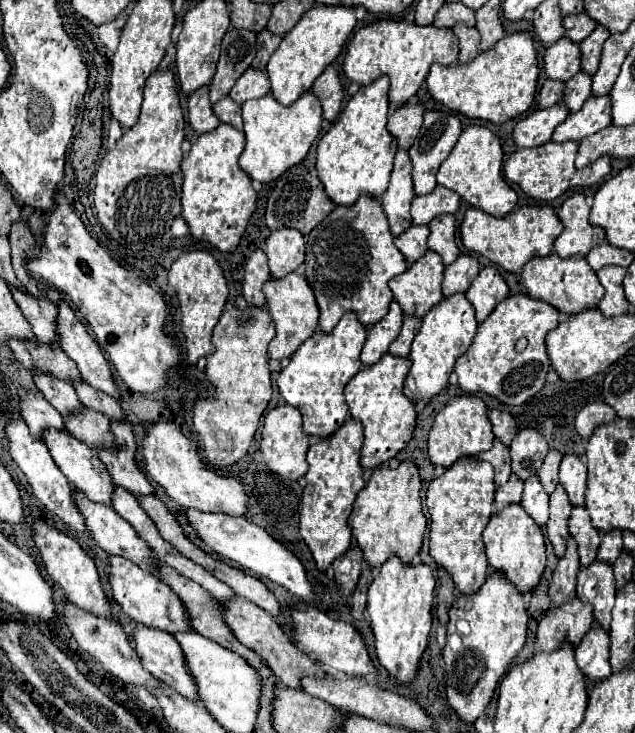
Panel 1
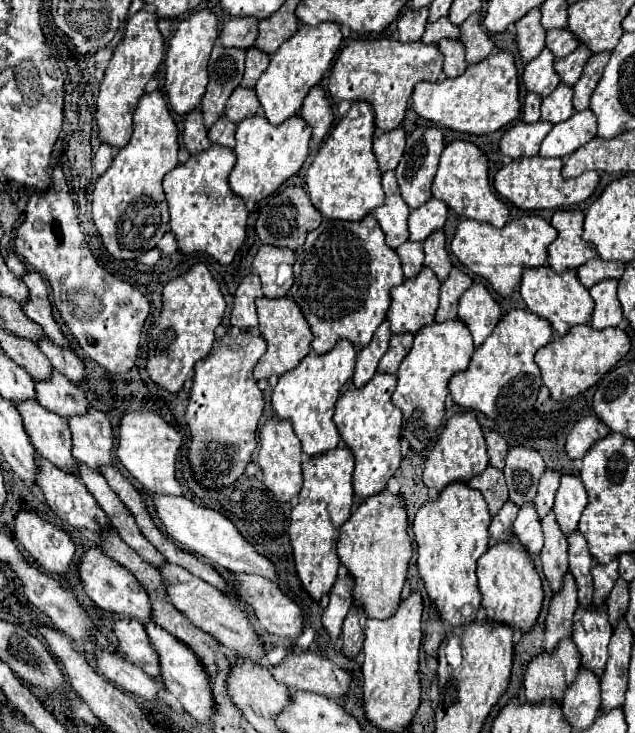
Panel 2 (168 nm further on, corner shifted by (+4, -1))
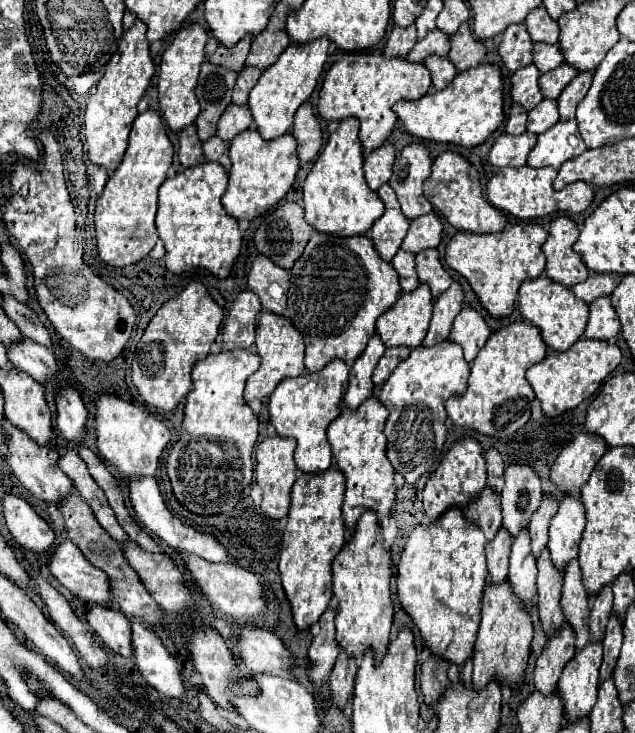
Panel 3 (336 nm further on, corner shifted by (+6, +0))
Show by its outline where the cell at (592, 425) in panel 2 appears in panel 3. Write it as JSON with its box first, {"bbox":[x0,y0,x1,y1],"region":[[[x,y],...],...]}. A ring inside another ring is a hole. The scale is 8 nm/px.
{"bbox":[551,432,607,494],"region":[[[581,432],[573,442],[569,442],[557,456],[551,468],[551,482],[563,494],[575,494],[587,482],[593,466],[605,454],[607,446],[603,438]]]}

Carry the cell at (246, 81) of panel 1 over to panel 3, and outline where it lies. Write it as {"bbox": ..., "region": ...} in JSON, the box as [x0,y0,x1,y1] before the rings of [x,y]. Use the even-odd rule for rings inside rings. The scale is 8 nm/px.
{"bbox":[217,106,253,142],"region":[[[227,106],[225,114],[221,116],[219,124],[217,124],[217,136],[225,142],[231,142],[237,134],[241,134],[243,130],[251,128],[253,118],[249,114],[247,106]]]}

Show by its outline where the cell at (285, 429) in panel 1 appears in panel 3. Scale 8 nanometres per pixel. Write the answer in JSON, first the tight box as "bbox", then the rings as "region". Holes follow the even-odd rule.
{"bbox":[255,438,297,520],"region":[[[267,438],[259,444],[257,448],[257,468],[255,468],[255,482],[257,486],[263,490],[263,498],[261,498],[261,510],[265,516],[273,518],[273,520],[281,520],[287,516],[289,512],[289,504],[291,504],[291,486],[297,478],[297,466],[293,462],[293,452],[295,452],[295,442],[287,440],[287,438]]]}

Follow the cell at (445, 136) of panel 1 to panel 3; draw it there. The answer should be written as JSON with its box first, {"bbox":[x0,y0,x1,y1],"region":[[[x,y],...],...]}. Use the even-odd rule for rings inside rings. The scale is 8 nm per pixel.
{"bbox":[389,144,433,220],"region":[[[409,144],[397,156],[389,186],[395,190],[403,214],[413,220],[433,212],[431,202],[423,196],[423,182],[431,174],[429,150],[423,144]]]}

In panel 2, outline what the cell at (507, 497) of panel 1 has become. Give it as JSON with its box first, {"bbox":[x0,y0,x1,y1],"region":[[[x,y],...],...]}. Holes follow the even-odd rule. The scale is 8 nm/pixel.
{"bbox":[489,503,519,541],"region":[[[507,503],[499,509],[499,513],[493,517],[491,521],[491,527],[489,527],[489,535],[493,541],[499,541],[499,539],[507,539],[507,533],[515,521],[515,515],[517,515],[519,507],[515,503]]]}

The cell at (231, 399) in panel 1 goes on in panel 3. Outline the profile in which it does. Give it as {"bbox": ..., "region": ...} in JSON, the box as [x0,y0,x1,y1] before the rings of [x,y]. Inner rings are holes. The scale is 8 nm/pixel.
{"bbox":[167,350,261,516],"region":[[[233,350],[207,356],[193,368],[193,390],[187,394],[185,418],[181,424],[181,438],[173,444],[167,456],[167,474],[173,486],[175,498],[193,514],[213,516],[229,514],[241,500],[243,490],[253,482],[253,446],[257,442],[259,420],[253,410],[243,402],[243,390],[247,378],[259,368],[261,358],[251,350]]]}

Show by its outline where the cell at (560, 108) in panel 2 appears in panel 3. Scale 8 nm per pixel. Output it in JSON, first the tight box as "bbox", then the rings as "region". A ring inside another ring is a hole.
{"bbox":[527,100,559,134],"region":[[[543,100],[537,108],[529,110],[527,114],[527,130],[533,134],[541,134],[549,130],[553,124],[557,124],[559,112],[555,100]]]}

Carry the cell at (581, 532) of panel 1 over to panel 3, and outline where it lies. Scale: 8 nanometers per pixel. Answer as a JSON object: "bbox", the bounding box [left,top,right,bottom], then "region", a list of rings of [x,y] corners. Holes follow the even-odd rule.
{"bbox":[561,562,589,652],"region":[[[573,562],[573,566],[565,572],[561,608],[565,622],[575,632],[575,652],[579,652],[589,640],[589,598],[581,586],[581,570],[577,562]]]}

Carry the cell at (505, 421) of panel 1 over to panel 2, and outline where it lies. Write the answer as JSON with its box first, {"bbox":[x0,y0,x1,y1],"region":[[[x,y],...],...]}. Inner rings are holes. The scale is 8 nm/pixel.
{"bbox":[485,431,509,469],"region":[[[487,431],[485,433],[485,441],[487,441],[487,453],[489,453],[489,463],[503,469],[505,465],[505,455],[509,451],[509,443],[507,439],[497,433],[497,431]]]}

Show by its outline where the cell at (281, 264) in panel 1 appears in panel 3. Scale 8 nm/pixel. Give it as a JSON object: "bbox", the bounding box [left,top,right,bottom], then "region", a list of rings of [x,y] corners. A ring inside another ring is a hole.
{"bbox":[247,256,289,316],"region":[[[257,256],[253,260],[247,286],[261,298],[261,306],[267,312],[277,316],[285,314],[287,308],[287,292],[289,289],[289,274],[279,266],[273,266],[269,258]]]}

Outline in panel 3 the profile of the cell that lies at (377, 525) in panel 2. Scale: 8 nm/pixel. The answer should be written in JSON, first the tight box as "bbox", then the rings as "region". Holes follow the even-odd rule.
{"bbox":[333,512,393,662],"region":[[[365,512],[355,528],[351,540],[343,546],[339,556],[333,562],[333,596],[337,600],[337,616],[335,616],[335,638],[339,648],[347,652],[347,656],[357,658],[365,650],[375,650],[375,660],[379,662],[385,656],[389,644],[389,632],[393,624],[393,602],[391,602],[391,554],[383,550],[383,536],[381,526],[377,524],[377,516],[373,512]]]}

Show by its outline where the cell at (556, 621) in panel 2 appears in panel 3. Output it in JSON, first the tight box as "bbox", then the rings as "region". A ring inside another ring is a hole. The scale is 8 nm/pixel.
{"bbox":[533,624,575,696],"region":[[[563,624],[561,634],[557,634],[557,638],[553,638],[553,642],[547,642],[543,654],[537,658],[533,682],[535,682],[535,688],[543,696],[549,696],[555,692],[557,680],[559,680],[565,664],[575,656],[573,642],[575,642],[573,630],[569,630],[569,626]]]}

